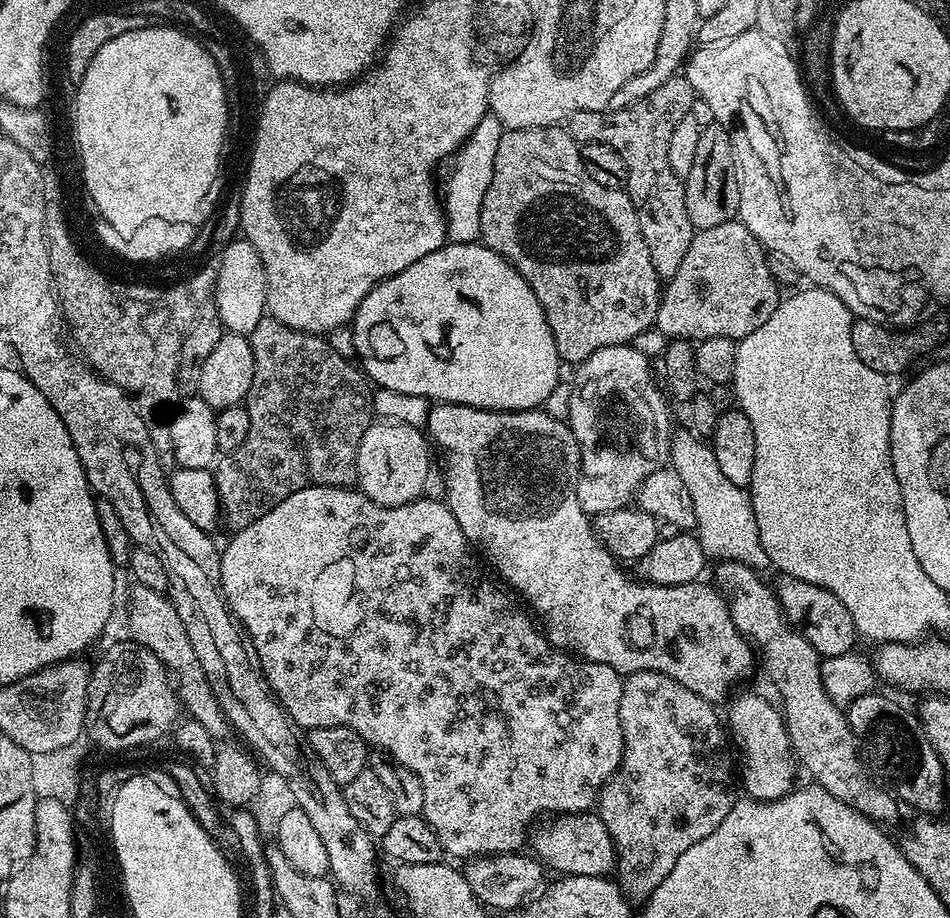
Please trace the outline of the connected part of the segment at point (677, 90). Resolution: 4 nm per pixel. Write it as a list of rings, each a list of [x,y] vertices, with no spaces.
[[[683,74],[671,76],[662,86],[650,90],[642,98],[625,108],[613,108],[610,112],[598,110],[578,110],[566,121],[568,133],[574,137],[577,144],[605,144],[614,146],[618,154],[622,154],[622,162],[626,162],[628,183],[626,191],[632,200],[634,210],[638,214],[638,226],[642,230],[642,238],[646,238],[646,246],[650,250],[650,258],[654,262],[654,270],[661,278],[672,277],[682,266],[682,258],[686,258],[686,250],[690,250],[690,242],[694,229],[690,222],[690,214],[686,214],[686,198],[684,197],[684,181],[679,180],[670,170],[669,143],[674,131],[674,126],[682,122],[692,111],[692,103],[697,103],[698,97],[690,82]]]

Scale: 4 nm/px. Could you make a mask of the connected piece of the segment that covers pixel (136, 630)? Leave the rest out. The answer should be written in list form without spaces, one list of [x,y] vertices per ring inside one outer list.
[[[137,585],[134,590],[128,602],[129,637],[162,661],[172,675],[176,694],[187,717],[205,727],[217,742],[227,741],[232,734],[231,724],[226,719],[224,711],[218,706],[213,691],[210,690],[209,683],[205,679],[205,671],[202,670],[198,658],[194,655],[194,648],[190,645],[190,638],[186,635],[182,618],[179,617],[171,599],[163,593],[140,585]]]

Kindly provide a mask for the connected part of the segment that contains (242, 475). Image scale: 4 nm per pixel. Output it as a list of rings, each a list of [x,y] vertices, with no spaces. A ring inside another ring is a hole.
[[[265,314],[258,322],[258,326],[254,326],[254,330],[248,333],[247,338],[250,342],[250,350],[254,354],[254,382],[250,382],[246,401],[246,407],[250,414],[250,434],[246,438],[246,442],[242,442],[242,446],[238,446],[238,450],[221,455],[214,468],[222,520],[225,525],[228,523],[229,529],[232,530],[250,526],[250,522],[262,518],[262,514],[269,512],[282,498],[290,498],[290,494],[303,488],[309,488],[315,484],[329,484],[335,488],[347,488],[355,485],[355,459],[358,458],[358,444],[362,439],[362,434],[365,434],[368,425],[374,420],[374,400],[370,392],[368,396],[369,381],[363,371],[349,357],[338,354],[338,350],[334,350],[334,346],[330,346],[330,342],[323,335],[294,330]]]

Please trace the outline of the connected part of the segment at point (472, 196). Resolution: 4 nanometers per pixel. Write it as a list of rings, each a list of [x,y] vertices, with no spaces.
[[[485,116],[451,161],[452,173],[448,181],[442,184],[442,207],[444,219],[448,221],[448,240],[451,243],[474,244],[479,241],[482,198],[486,198],[486,190],[494,174],[494,154],[498,150],[501,131],[502,125],[495,116]]]

